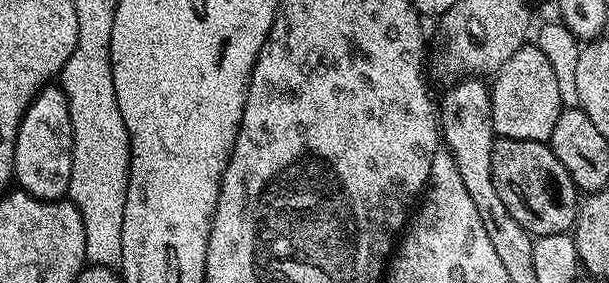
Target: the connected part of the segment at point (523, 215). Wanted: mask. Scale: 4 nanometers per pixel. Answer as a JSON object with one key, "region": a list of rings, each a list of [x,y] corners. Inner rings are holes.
{"region":[[[496,139],[493,146],[493,186],[501,194],[501,202],[509,214],[521,222],[532,237],[570,233],[579,215],[581,193],[576,188],[569,170],[561,166],[561,158],[553,154],[550,143],[541,140]]]}

